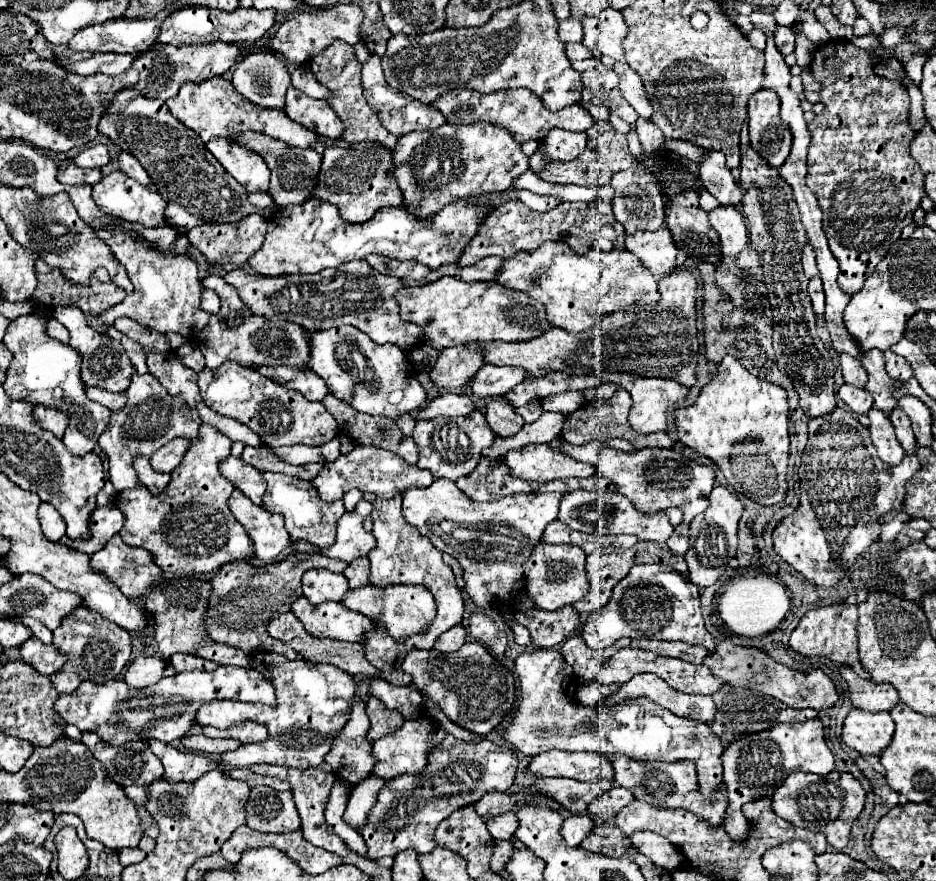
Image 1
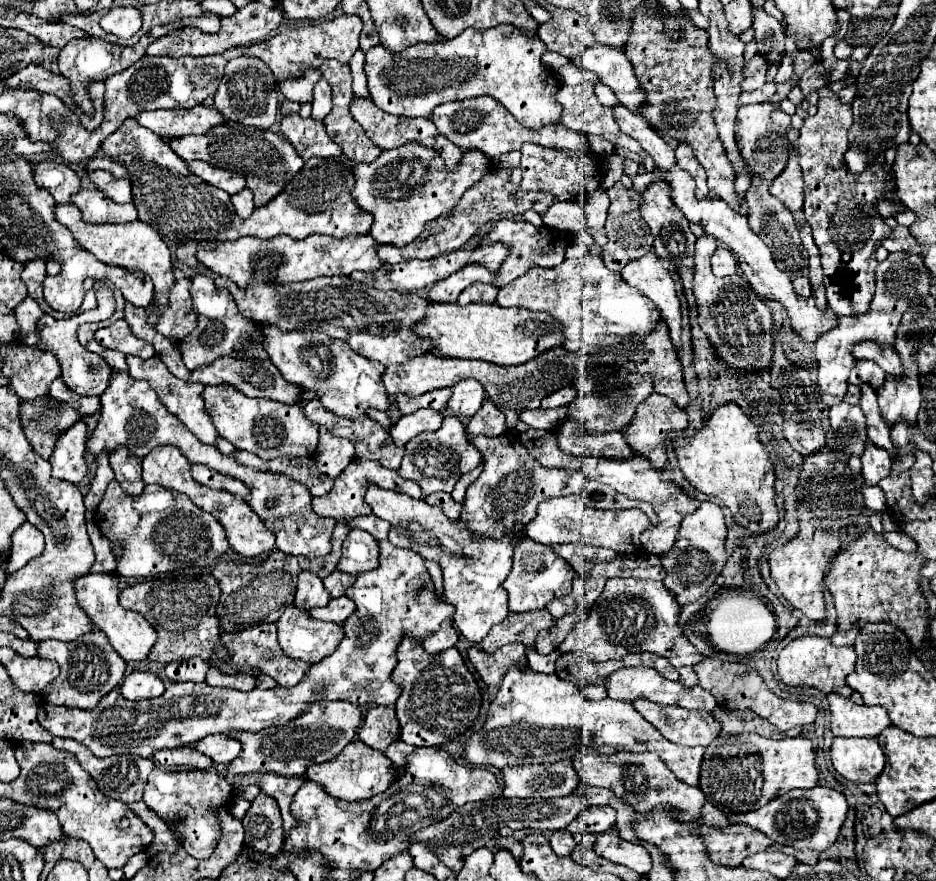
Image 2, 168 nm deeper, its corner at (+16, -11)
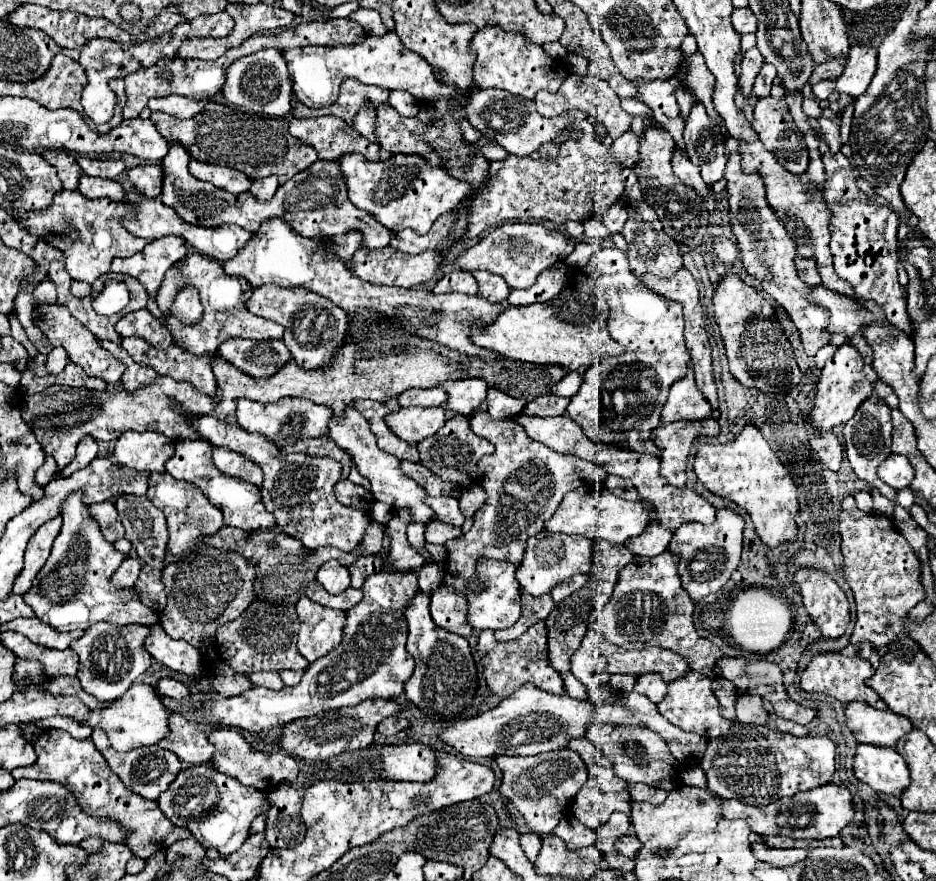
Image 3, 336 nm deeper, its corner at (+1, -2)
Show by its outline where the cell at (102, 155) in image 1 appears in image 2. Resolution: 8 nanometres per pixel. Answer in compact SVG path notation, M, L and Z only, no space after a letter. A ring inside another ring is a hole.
M108 171L88 173L88 179L100 191L104 191L108 197L112 197L116 203L130 203L132 201L132 185L128 179L116 179L114 175L108 175Z

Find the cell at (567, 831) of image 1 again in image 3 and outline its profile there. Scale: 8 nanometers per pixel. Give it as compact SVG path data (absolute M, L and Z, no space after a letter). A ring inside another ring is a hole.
M565 816L555 826L553 834L559 836L559 838L563 838L565 844L567 844L567 848L575 848L575 850L591 846L597 840L597 832L591 830L591 828L587 828L585 824L581 824L575 816Z

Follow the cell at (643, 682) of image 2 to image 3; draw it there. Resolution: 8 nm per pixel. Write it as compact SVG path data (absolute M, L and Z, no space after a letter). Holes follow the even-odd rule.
M651 672L651 674L641 674L635 682L635 692L647 696L651 702L661 702L667 694L669 682L663 680L663 676L659 672Z

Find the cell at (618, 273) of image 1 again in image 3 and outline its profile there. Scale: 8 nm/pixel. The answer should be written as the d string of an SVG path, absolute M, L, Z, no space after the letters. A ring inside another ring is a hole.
M601 248L587 266L575 272L573 286L607 302L609 334L625 352L621 356L609 356L607 360L603 358L587 368L581 390L567 406L569 418L575 420L593 442L625 444L629 450L641 454L659 454L651 440L651 430L659 424L671 382L683 378L691 364L683 338L683 308L679 302L671 302L643 286L627 268L625 252L617 248Z

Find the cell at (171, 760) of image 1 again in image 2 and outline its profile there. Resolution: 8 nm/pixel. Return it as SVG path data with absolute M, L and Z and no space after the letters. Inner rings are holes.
M156 765L152 775L148 777L148 785L144 787L144 803L152 809L166 825L172 825L176 819L176 833L188 855L196 859L208 859L216 849L220 839L220 821L216 819L216 811L226 807L232 795L232 785L226 777L214 771L166 771Z

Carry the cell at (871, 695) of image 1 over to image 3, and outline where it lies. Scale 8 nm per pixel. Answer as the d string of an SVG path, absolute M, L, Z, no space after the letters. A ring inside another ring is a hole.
M849 702L845 708L847 726L863 744L875 746L895 746L901 736L905 736L913 724L899 714L893 714L889 708L877 710L865 702Z

